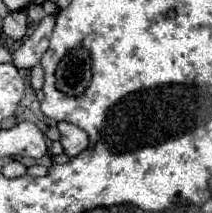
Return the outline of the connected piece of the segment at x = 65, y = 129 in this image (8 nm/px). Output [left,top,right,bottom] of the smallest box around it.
[58,122,90,158]

